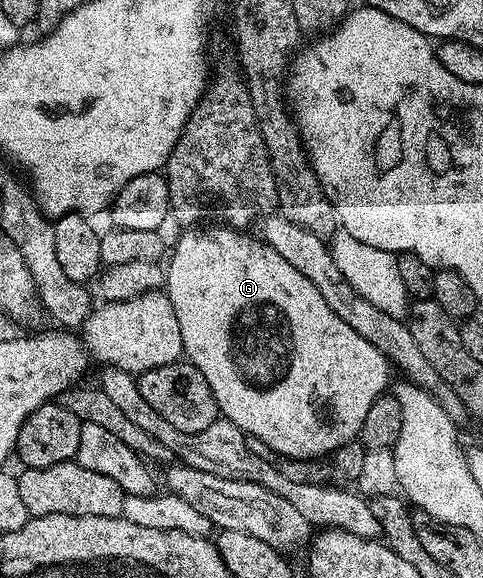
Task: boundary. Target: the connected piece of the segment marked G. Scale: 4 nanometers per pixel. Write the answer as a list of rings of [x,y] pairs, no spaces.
[[[188,227],[176,241],[176,246],[171,246],[170,256],[166,261],[166,292],[170,303],[174,307],[174,315],[178,315],[178,327],[182,330],[182,343],[184,344],[184,357],[191,361],[198,371],[210,383],[210,391],[214,391],[214,399],[220,408],[220,417],[236,424],[238,428],[253,442],[265,445],[265,450],[273,449],[284,457],[293,457],[296,461],[308,461],[311,457],[327,458],[338,447],[357,440],[360,436],[362,419],[366,419],[366,411],[389,388],[390,378],[394,373],[393,366],[374,343],[366,343],[354,327],[342,323],[334,311],[330,311],[326,299],[318,295],[318,287],[306,279],[306,275],[300,274],[274,247],[270,247],[259,236],[251,237],[251,232],[230,229],[227,227]]]

